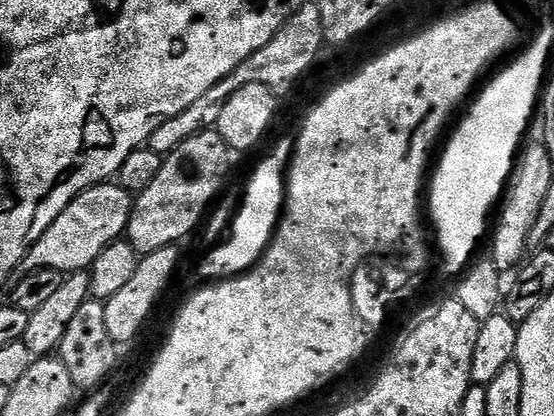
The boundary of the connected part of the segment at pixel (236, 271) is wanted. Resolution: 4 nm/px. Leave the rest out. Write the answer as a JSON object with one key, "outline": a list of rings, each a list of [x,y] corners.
{"outline":[[[282,143],[258,168],[246,187],[242,208],[234,215],[234,224],[223,243],[218,243],[202,259],[198,275],[207,284],[221,283],[223,279],[235,279],[257,265],[262,254],[270,246],[274,232],[284,211],[284,196],[288,191],[288,168],[292,162],[291,144]]]}

